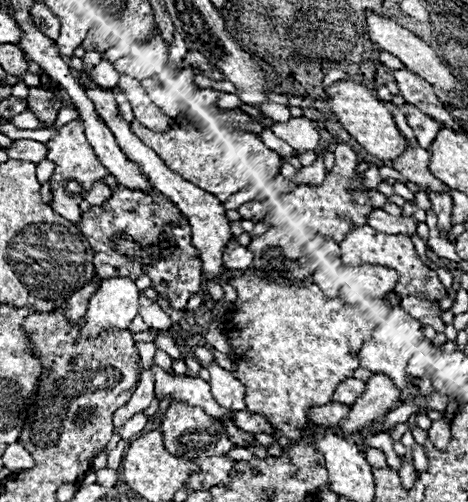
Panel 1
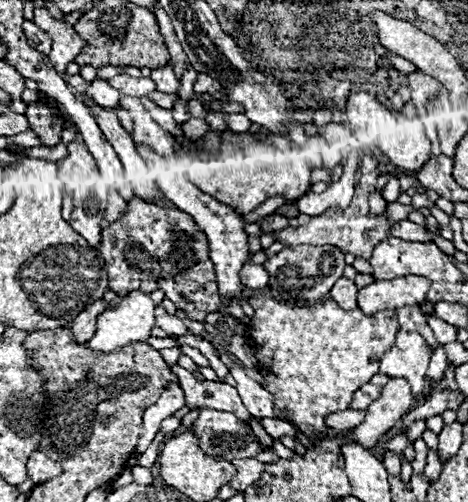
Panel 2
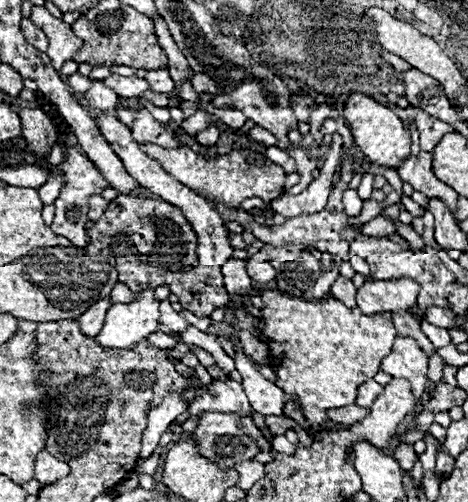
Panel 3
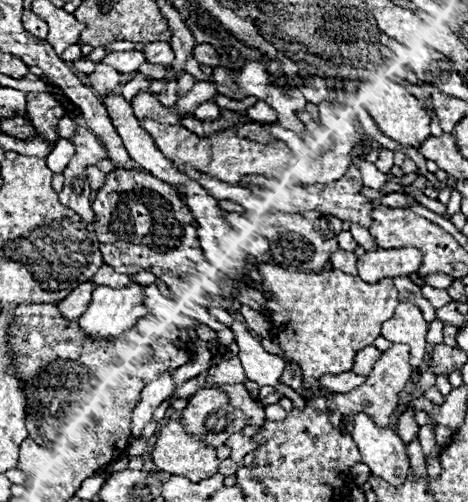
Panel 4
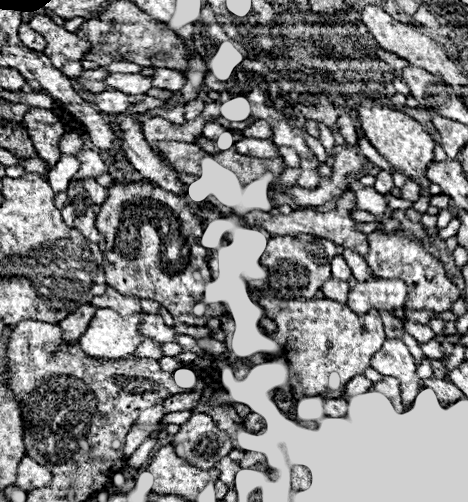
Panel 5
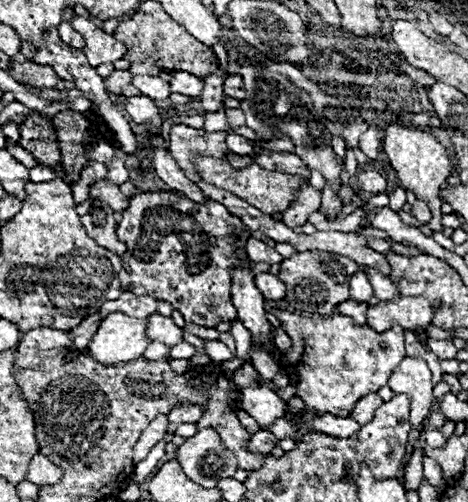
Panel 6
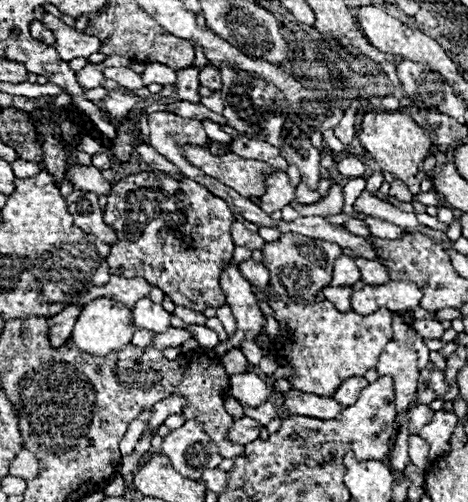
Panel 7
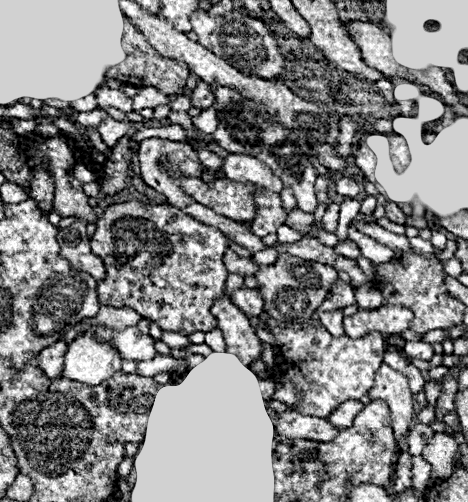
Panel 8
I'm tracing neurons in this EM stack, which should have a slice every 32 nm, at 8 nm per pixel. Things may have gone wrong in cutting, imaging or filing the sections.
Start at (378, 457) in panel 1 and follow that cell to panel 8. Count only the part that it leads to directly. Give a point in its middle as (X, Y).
(403, 481)

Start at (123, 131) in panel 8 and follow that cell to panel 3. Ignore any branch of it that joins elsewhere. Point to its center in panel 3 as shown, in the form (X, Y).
(103, 98)

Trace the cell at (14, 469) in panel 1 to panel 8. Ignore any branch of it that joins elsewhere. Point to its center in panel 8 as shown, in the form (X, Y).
(21, 490)

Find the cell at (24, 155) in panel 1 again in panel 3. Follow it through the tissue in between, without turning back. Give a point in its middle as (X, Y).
(31, 176)

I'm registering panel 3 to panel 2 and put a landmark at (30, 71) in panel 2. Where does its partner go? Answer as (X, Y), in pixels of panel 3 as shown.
(26, 70)

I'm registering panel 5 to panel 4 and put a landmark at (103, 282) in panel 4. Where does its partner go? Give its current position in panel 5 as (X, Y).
(108, 305)

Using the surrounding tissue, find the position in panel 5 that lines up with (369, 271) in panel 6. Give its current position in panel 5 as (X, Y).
(350, 253)

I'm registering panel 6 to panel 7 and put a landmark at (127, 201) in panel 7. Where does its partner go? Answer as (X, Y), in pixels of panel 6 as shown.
(141, 217)

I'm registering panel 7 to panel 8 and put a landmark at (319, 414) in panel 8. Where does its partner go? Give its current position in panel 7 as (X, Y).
(322, 390)

